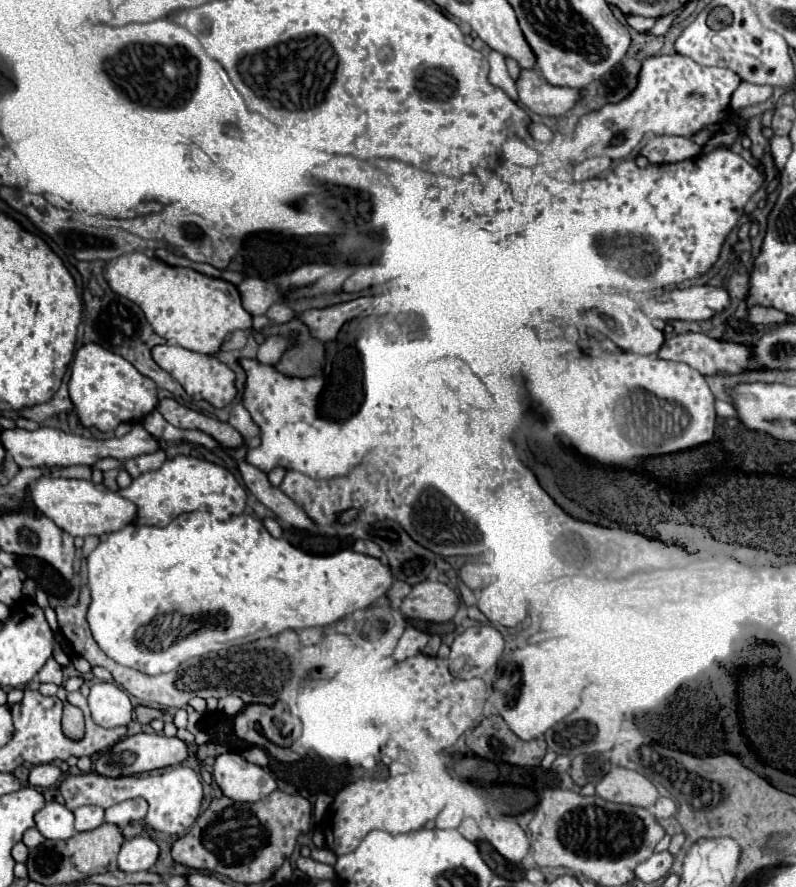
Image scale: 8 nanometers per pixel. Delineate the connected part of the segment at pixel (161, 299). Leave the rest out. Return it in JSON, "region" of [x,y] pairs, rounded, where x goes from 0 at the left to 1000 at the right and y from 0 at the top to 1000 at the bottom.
{"region":[[[175,283],[157,287],[157,335],[180,348],[200,380],[245,398],[268,400],[278,393],[285,375],[315,371],[315,355],[303,346],[300,330],[290,319],[242,303],[205,299]]]}

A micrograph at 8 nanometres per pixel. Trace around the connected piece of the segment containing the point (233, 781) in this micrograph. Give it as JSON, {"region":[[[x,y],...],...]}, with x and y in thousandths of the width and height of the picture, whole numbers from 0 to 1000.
{"region":[[[298,849],[275,851],[268,865],[268,876],[280,896],[300,905],[320,905],[348,890],[348,883],[338,871]]]}

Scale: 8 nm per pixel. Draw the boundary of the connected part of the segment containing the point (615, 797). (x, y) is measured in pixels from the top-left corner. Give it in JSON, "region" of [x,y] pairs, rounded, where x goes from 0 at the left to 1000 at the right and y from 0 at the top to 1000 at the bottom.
{"region":[[[770,865],[750,883],[747,894],[768,905],[788,905],[798,910],[818,910],[828,899],[823,885],[815,878],[785,865]]]}

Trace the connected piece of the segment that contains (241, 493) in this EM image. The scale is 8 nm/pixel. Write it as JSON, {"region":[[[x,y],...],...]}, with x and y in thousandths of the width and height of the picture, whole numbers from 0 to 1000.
{"region":[[[232,513],[210,517],[202,529],[175,536],[172,540],[167,540],[165,549],[149,551],[149,558],[155,558],[157,563],[167,565],[175,572],[175,583],[170,592],[195,592],[195,594],[207,594],[215,583],[240,576],[260,576],[270,585],[285,587],[293,581],[303,581],[310,565],[308,551],[283,526]]]}

